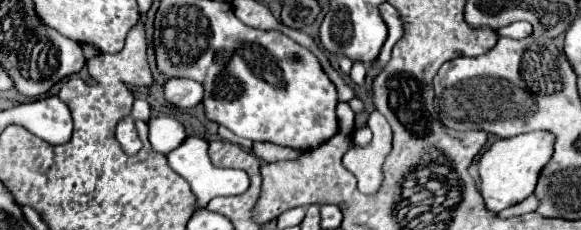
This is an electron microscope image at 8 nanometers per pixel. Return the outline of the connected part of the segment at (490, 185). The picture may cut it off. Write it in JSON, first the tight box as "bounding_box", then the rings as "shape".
{"bounding_box":[479,131,555,213],"shape":[[[531,131],[531,133],[521,133],[517,137],[495,141],[489,147],[489,151],[483,153],[483,157],[479,159],[479,175],[483,179],[481,193],[487,209],[499,213],[505,207],[521,203],[525,197],[529,197],[535,191],[541,169],[553,157],[553,145],[555,145],[555,135],[551,131]]]}

